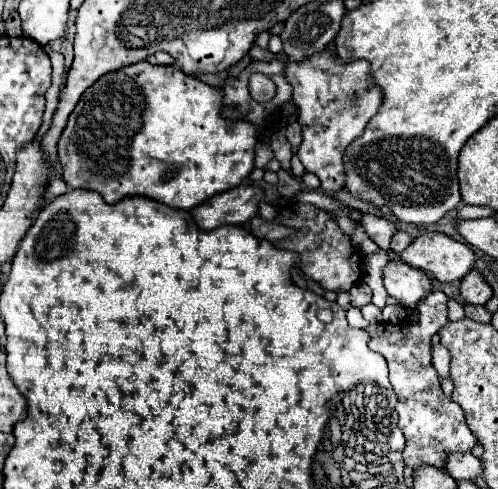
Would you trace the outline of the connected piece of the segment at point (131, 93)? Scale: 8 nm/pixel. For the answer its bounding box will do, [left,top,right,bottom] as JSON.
[57,60,255,210]

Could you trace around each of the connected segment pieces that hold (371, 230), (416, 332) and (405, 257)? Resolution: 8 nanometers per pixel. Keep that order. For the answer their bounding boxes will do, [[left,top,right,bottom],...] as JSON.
[[361,214,395,250],[355,290,477,468],[401,232,475,282]]

